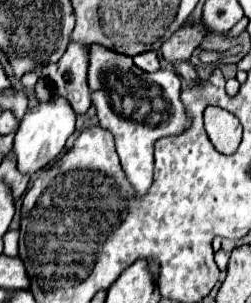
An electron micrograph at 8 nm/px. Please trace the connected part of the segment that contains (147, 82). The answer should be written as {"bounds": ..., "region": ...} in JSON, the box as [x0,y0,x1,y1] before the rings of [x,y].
{"bounds":[89,47,191,197],"region":[[[89,47],[89,89],[93,95],[93,105],[97,107],[99,125],[113,133],[115,147],[127,173],[135,187],[137,197],[143,197],[153,181],[153,167],[149,167],[149,157],[153,157],[153,145],[161,137],[181,135],[189,129],[191,117],[179,99],[181,81],[171,71],[145,73],[133,67],[133,59],[117,55],[105,47]]]}

